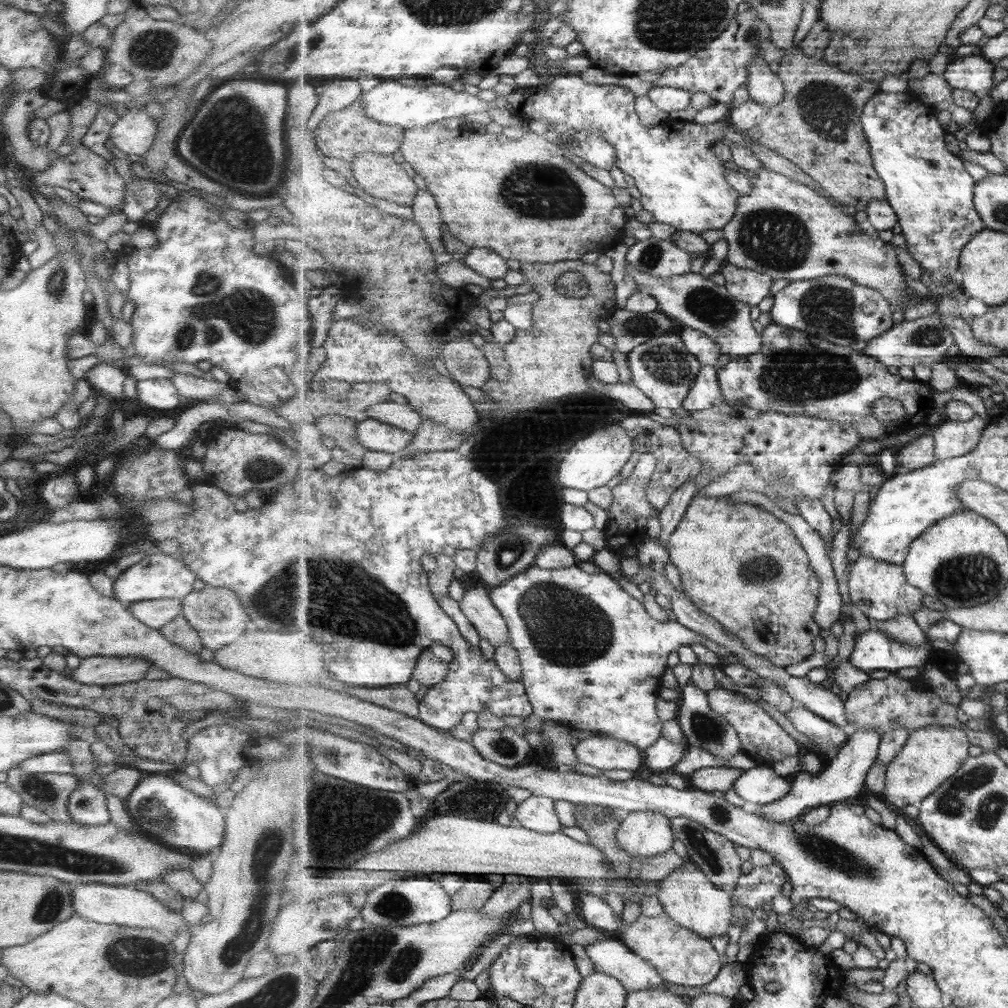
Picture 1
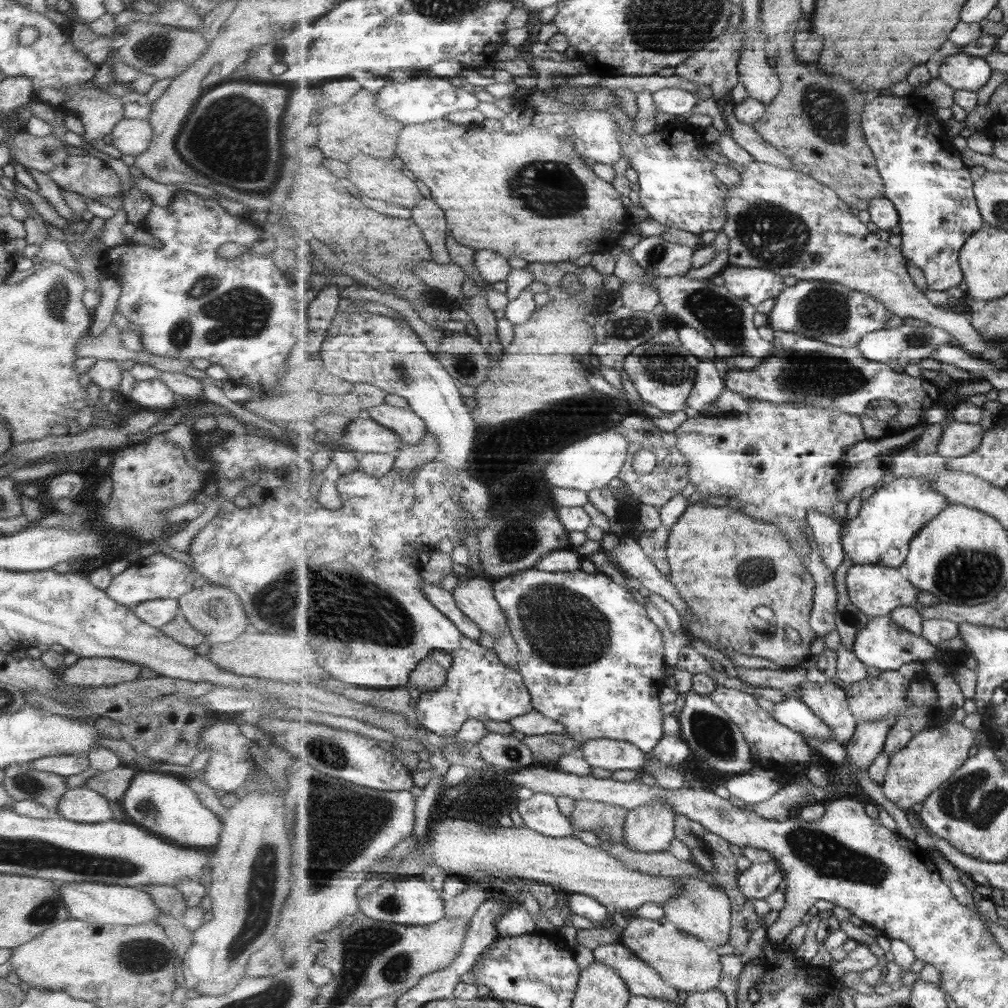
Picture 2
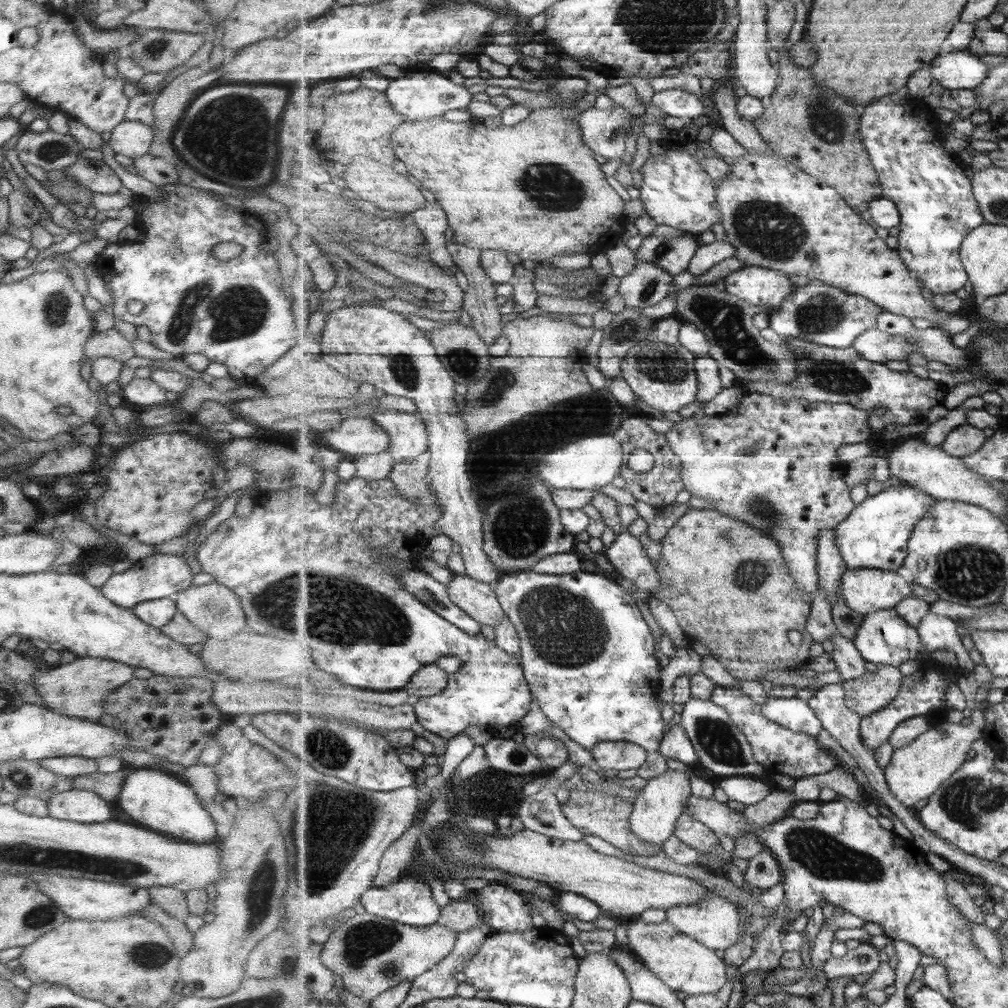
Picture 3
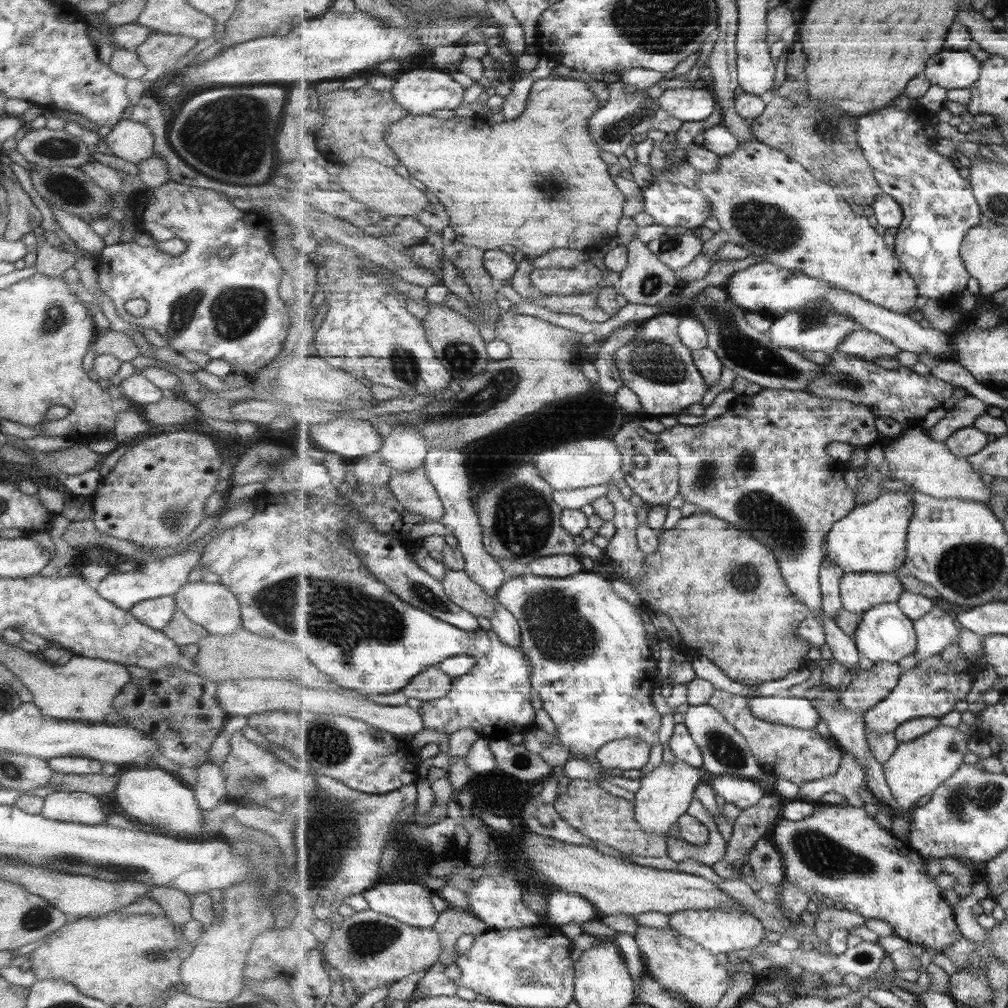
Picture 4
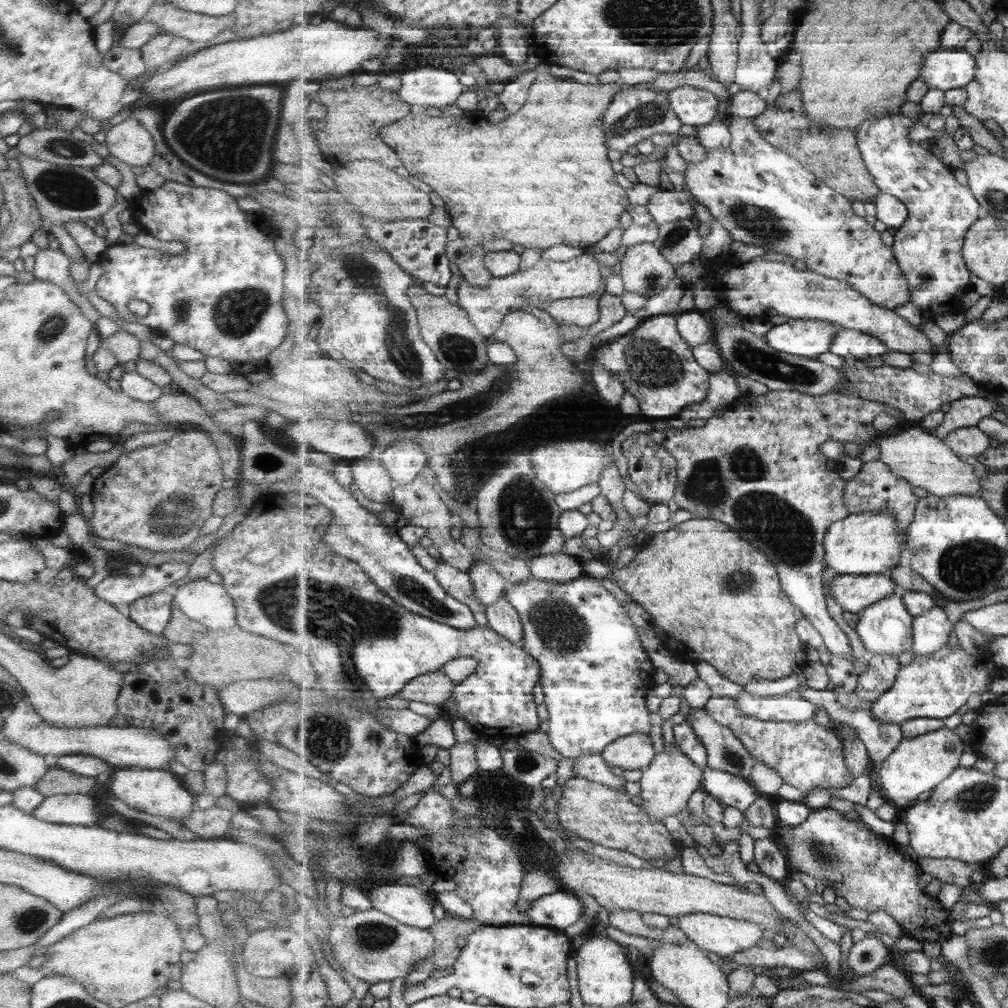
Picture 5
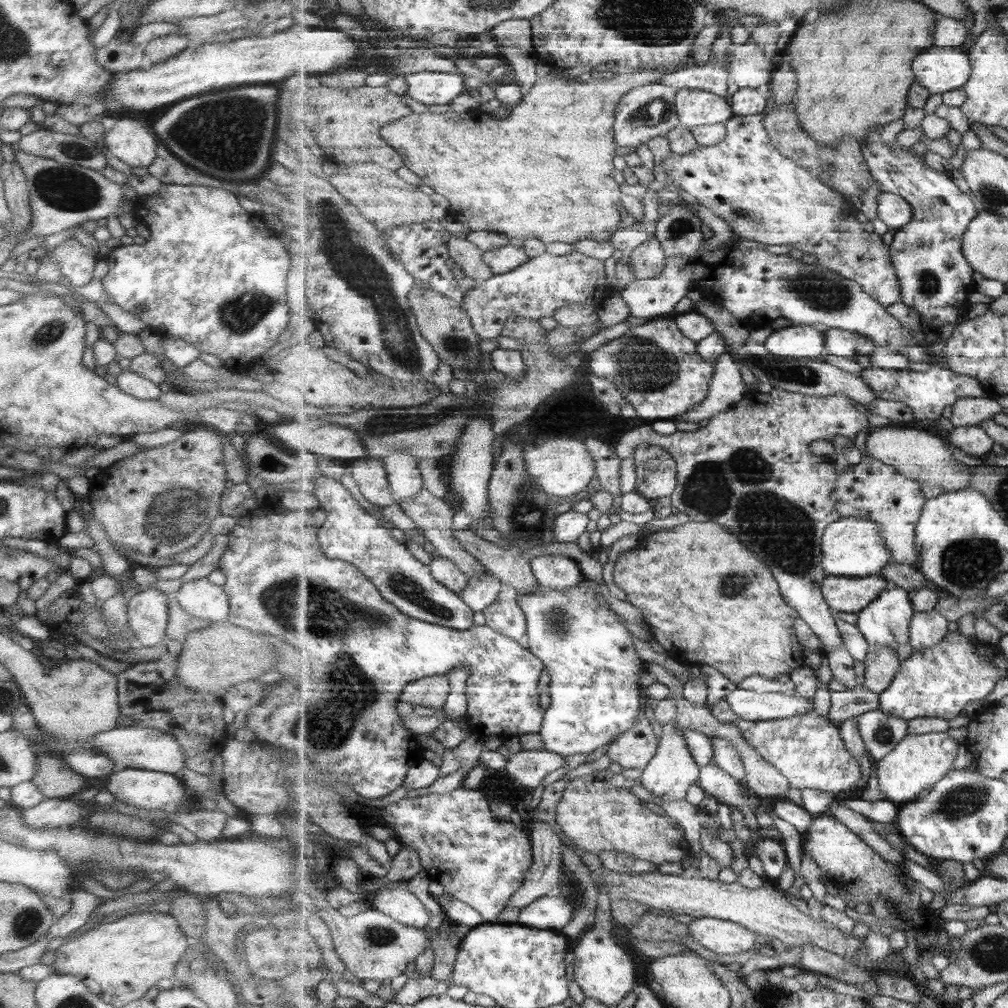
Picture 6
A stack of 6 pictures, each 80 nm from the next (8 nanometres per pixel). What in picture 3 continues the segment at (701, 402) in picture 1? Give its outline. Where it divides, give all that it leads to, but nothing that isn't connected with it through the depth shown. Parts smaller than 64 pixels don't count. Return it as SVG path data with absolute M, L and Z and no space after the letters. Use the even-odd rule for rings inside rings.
M711 354L696 357L695 370L699 381L697 402L709 402L719 392L723 392L723 382L721 382L721 376L719 376L719 367L719 362Z

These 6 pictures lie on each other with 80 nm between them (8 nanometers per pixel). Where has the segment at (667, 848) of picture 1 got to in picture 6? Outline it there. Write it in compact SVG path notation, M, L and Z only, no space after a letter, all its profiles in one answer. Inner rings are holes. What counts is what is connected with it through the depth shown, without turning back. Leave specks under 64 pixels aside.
M665 724L657 754L643 770L639 779L642 786L654 796L663 800L683 800L687 796L689 788L693 784L698 784L701 773L702 766L699 766L699 763L693 758L683 731L678 730L675 725Z

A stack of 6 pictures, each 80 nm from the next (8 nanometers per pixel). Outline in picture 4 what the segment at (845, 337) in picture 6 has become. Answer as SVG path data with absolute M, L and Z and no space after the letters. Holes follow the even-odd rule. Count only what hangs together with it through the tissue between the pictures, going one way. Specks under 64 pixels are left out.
M859 328L846 338L846 341L837 351L854 354L854 356L858 356L859 358L873 361L877 360L877 358L881 358L881 356L895 359L902 351L902 348L884 339L876 332Z

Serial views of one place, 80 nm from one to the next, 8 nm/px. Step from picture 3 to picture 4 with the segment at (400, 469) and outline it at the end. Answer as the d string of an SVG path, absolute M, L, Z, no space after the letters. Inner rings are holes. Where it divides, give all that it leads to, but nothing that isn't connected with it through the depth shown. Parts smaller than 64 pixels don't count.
M425 467L415 468L407 474L394 473L390 488L409 514L423 518L422 523L439 522L445 516L443 500L431 483Z

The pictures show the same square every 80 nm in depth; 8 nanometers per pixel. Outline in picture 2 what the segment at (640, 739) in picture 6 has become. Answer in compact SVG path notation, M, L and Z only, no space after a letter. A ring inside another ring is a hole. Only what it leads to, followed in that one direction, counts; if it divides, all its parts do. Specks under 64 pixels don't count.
M591 739L579 744L581 756L595 768L605 770L635 770L641 773L650 753L635 743L622 740Z

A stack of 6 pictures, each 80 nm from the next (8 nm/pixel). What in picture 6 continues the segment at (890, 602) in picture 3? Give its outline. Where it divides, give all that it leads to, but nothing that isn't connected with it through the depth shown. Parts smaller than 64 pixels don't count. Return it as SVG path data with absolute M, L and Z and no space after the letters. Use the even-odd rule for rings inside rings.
M880 575L869 577L827 576L822 591L833 610L860 613L892 584Z

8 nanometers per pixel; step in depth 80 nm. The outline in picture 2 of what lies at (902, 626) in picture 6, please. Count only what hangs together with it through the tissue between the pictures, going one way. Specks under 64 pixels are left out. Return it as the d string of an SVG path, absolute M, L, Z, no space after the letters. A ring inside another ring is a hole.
M890 616L870 617L868 625L861 628L857 633L852 649L867 666L874 666L881 671L899 670L901 666L911 664L911 662L932 661L936 658L939 650L925 637L915 636L908 630L903 630L900 626L897 626Z

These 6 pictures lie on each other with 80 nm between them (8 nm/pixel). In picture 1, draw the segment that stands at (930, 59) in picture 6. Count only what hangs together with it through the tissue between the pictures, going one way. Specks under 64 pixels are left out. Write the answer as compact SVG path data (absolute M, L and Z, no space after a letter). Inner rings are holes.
M981 54L953 55L943 76L952 88L967 90L977 95L990 94L995 86L995 64Z

